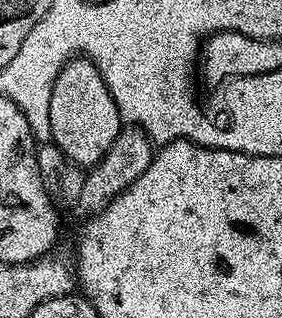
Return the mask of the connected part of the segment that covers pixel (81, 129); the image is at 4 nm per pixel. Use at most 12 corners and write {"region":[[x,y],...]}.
{"region":[[65,62],[52,84],[48,134],[78,168],[123,129],[96,64]]}

